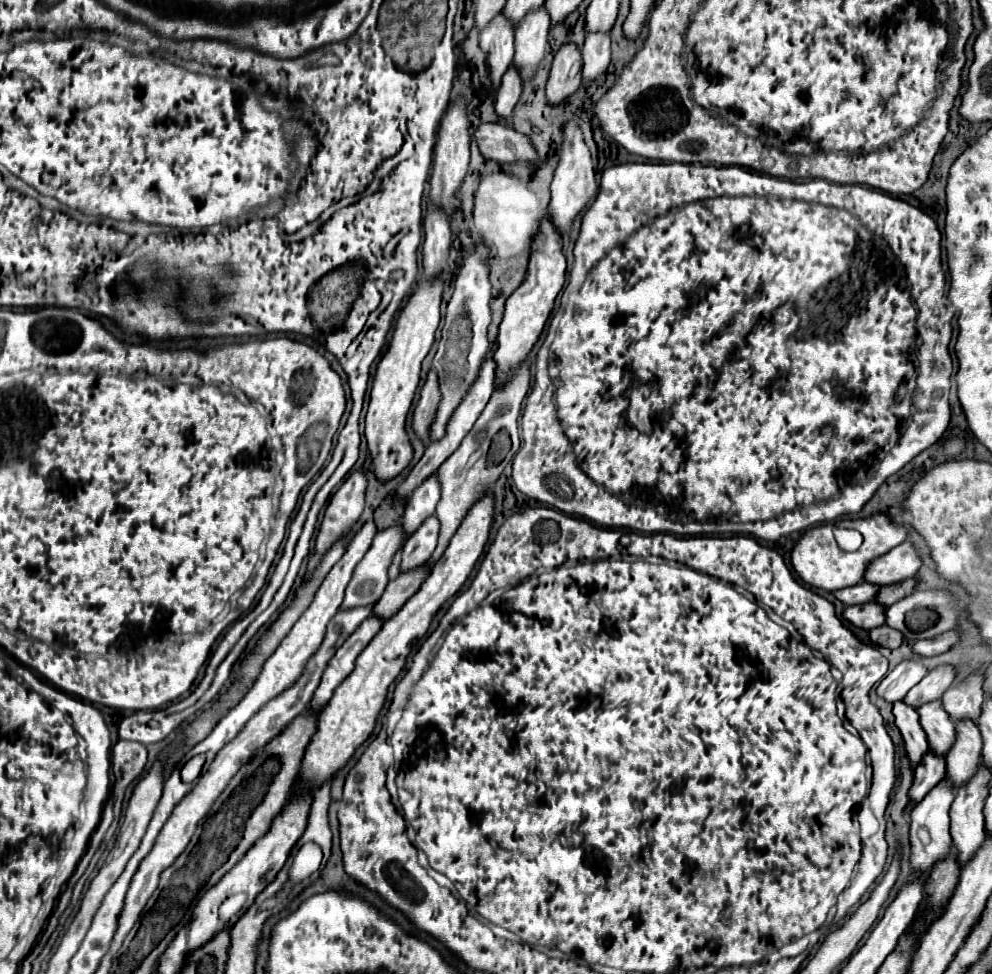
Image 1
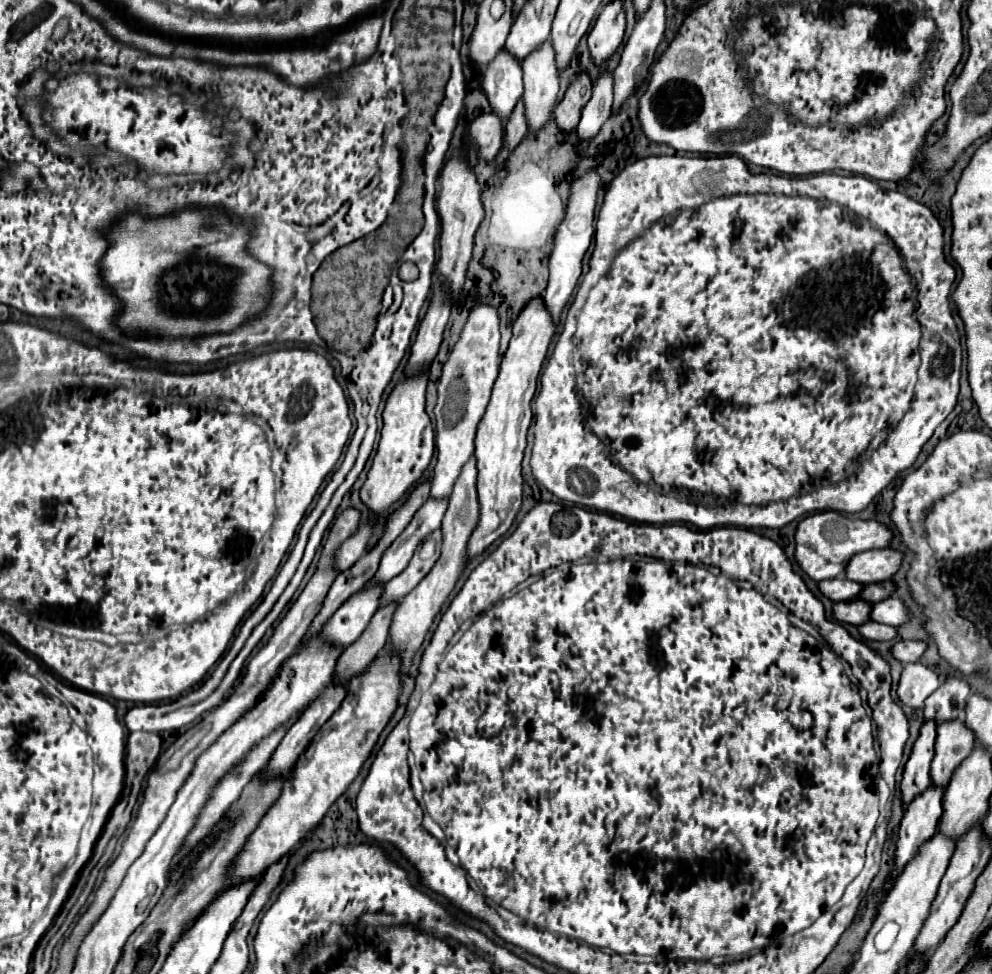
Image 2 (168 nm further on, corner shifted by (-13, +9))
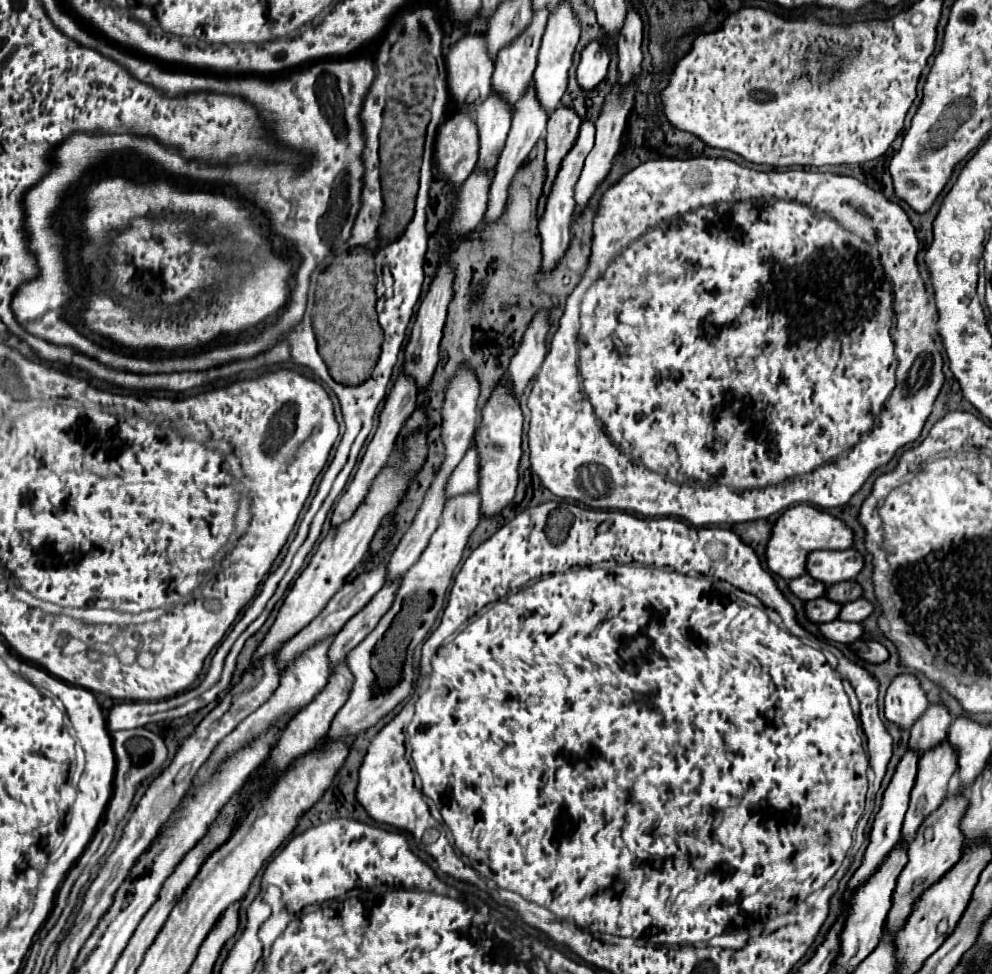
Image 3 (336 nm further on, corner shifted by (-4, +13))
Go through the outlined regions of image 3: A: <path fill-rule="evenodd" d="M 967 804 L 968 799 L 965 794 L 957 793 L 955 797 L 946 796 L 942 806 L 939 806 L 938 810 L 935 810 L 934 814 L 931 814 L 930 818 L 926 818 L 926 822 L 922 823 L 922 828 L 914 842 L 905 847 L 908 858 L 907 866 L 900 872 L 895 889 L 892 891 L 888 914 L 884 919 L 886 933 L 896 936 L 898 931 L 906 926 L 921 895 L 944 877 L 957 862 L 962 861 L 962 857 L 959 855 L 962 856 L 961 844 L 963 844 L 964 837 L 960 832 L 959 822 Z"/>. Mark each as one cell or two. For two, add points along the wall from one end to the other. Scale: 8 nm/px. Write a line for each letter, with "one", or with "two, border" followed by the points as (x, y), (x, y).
A: one

